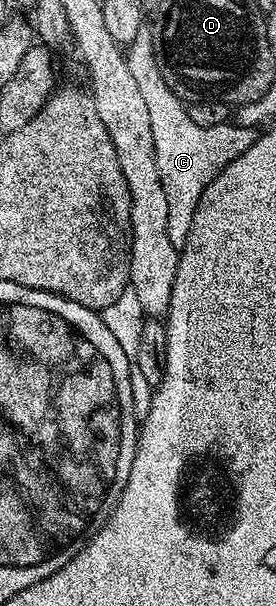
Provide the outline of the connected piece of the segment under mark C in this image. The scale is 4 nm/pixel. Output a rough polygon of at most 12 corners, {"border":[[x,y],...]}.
{"border":[[144,26],[125,49],[148,106],[168,238],[182,249],[200,194],[248,146],[237,122],[196,126]]}

